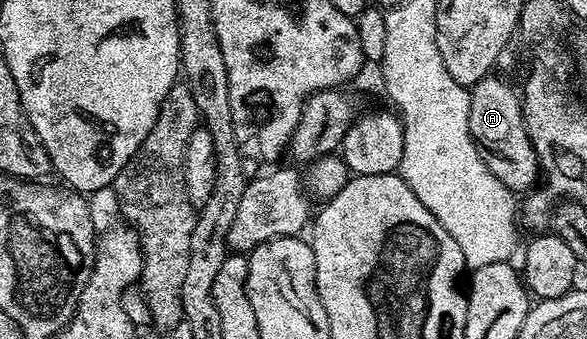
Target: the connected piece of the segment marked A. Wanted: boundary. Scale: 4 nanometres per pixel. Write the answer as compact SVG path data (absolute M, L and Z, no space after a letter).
M495 73L487 75L470 88L469 133L479 146L481 157L493 177L497 177L497 181L504 183L513 192L527 193L536 186L535 178L540 178L539 158L525 129L520 92L516 88L514 91L497 76Z

